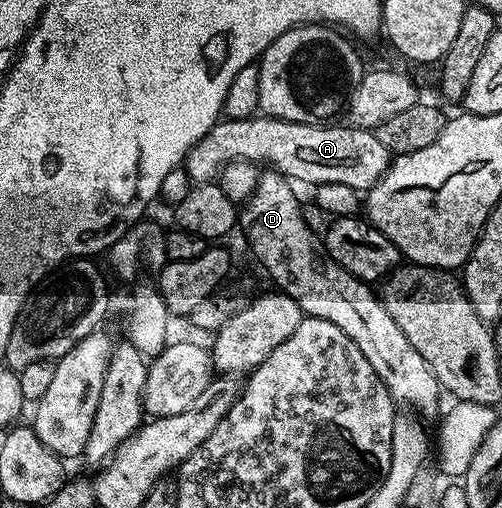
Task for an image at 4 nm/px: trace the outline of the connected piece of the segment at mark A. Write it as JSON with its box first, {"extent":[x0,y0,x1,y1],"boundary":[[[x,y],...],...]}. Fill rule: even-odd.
{"extent":[185,115,392,191],"boundary":[[[266,115],[233,119],[232,121],[220,119],[187,153],[185,168],[192,182],[211,183],[218,178],[219,172],[229,163],[254,161],[260,167],[283,174],[292,182],[304,181],[308,187],[321,183],[345,183],[345,187],[353,187],[360,191],[372,189],[381,174],[391,166],[392,153],[387,150],[385,143],[381,143],[378,132],[370,129],[352,129],[343,123],[335,124],[339,123],[320,123],[318,125],[293,123]]]}

